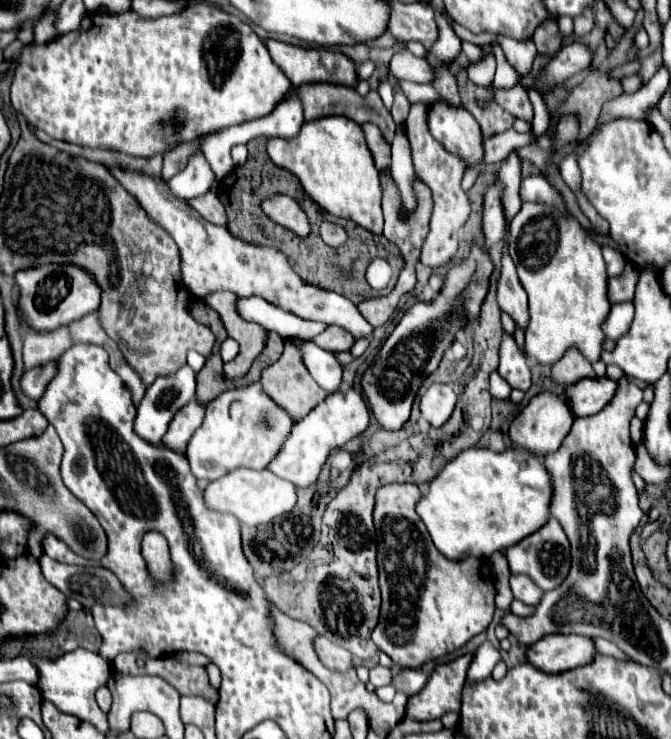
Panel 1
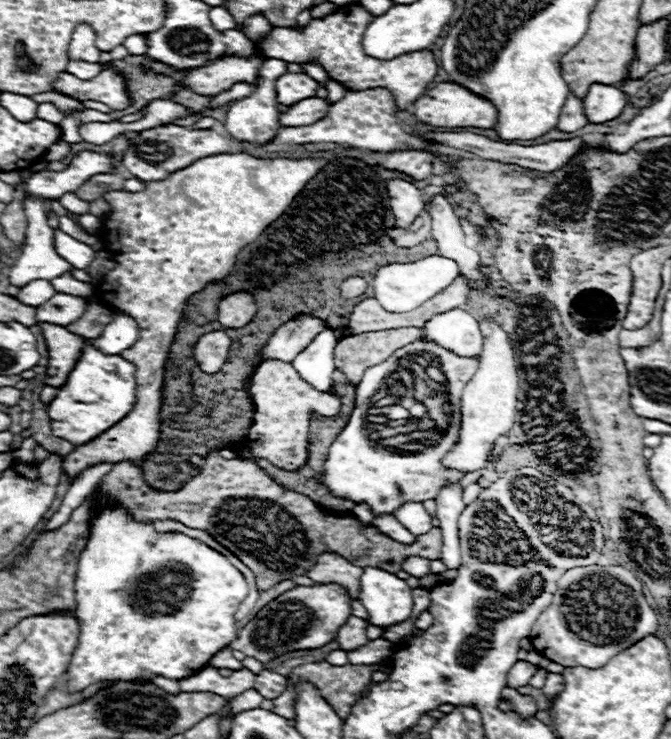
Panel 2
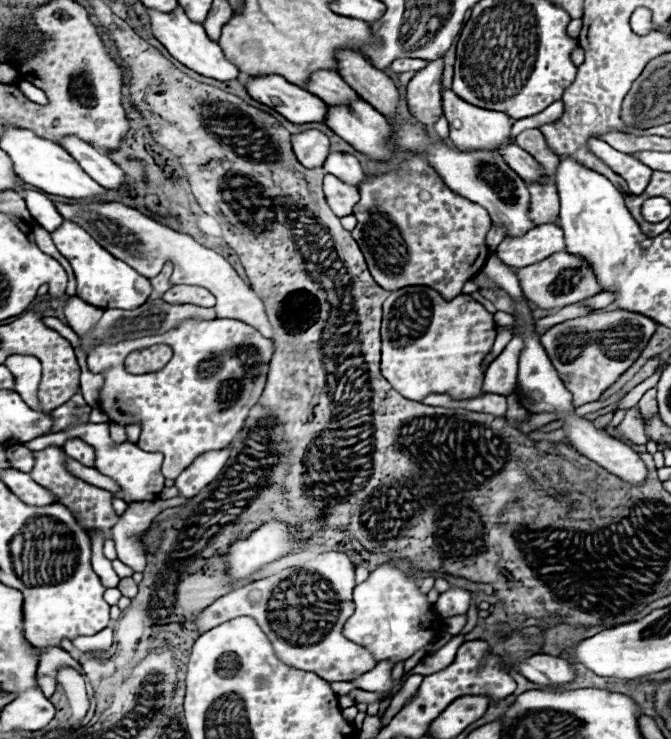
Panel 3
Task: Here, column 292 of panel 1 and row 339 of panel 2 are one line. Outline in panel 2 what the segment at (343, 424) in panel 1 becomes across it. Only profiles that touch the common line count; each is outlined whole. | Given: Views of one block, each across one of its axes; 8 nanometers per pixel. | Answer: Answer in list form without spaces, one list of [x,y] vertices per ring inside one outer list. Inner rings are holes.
[[[460,308],[432,316],[424,326],[424,338],[462,358],[478,358],[484,348],[480,324]]]

